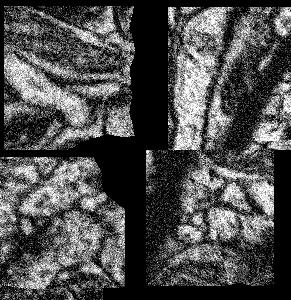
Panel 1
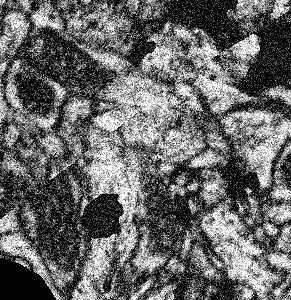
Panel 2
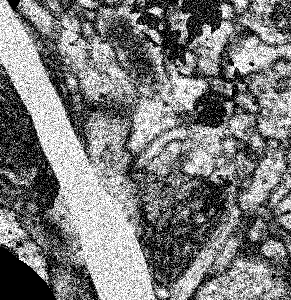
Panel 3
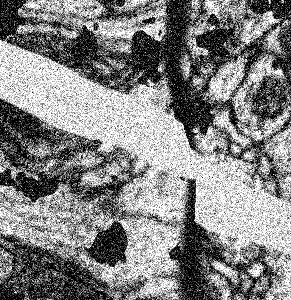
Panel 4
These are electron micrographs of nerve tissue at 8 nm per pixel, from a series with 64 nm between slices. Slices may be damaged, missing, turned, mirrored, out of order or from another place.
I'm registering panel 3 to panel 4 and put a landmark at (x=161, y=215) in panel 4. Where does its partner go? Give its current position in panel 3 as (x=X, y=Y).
(x=147, y=92)

